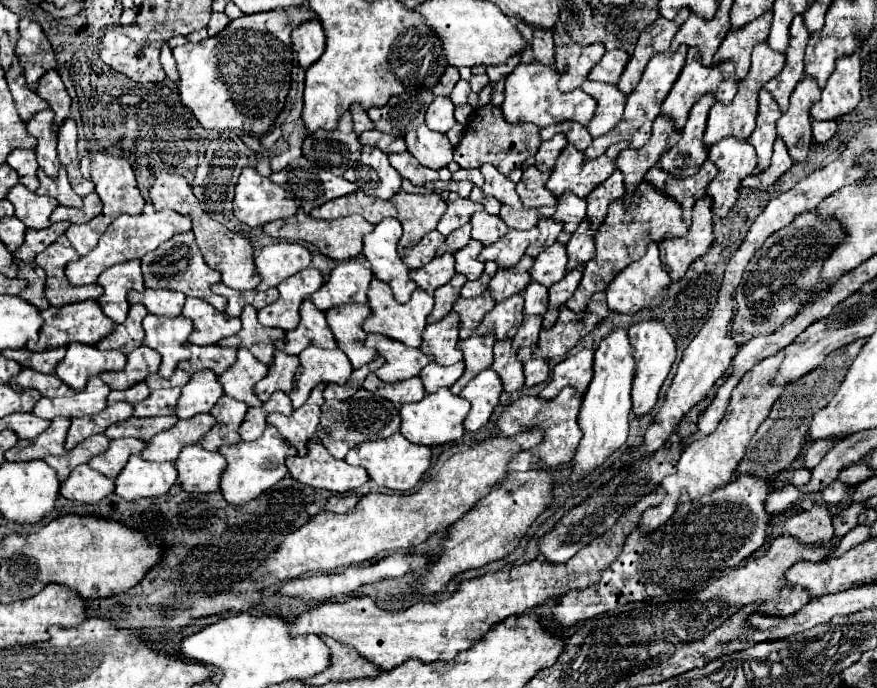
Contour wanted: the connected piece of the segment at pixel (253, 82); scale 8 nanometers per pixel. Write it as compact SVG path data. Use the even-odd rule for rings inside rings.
M304 4L300 8L270 10L232 20L216 36L198 44L174 48L178 64L180 102L192 110L196 120L216 132L264 136L284 108L292 70L292 24L316 18Z

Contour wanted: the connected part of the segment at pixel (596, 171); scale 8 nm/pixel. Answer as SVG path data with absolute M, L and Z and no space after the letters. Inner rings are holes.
M618 142L610 146L602 156L588 158L584 152L568 144L560 154L558 164L554 166L546 188L550 188L556 196L572 190L576 196L584 198L594 186L604 182L616 170L616 158L628 146L630 142Z

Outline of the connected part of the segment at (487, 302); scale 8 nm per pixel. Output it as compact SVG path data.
M484 290L476 298L458 298L454 310L460 314L460 338L468 338L476 332L480 320L488 310L494 308L494 300L490 290Z

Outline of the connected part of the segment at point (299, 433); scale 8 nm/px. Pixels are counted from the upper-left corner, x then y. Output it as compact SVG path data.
M318 384L310 398L306 400L304 406L300 406L298 410L294 410L292 416L282 416L282 414L270 414L266 418L268 424L276 426L280 430L282 436L286 436L286 440L290 444L294 444L298 448L298 454L306 454L308 452L308 440L314 436L318 420L320 420L320 408L324 404L324 392L326 384Z

